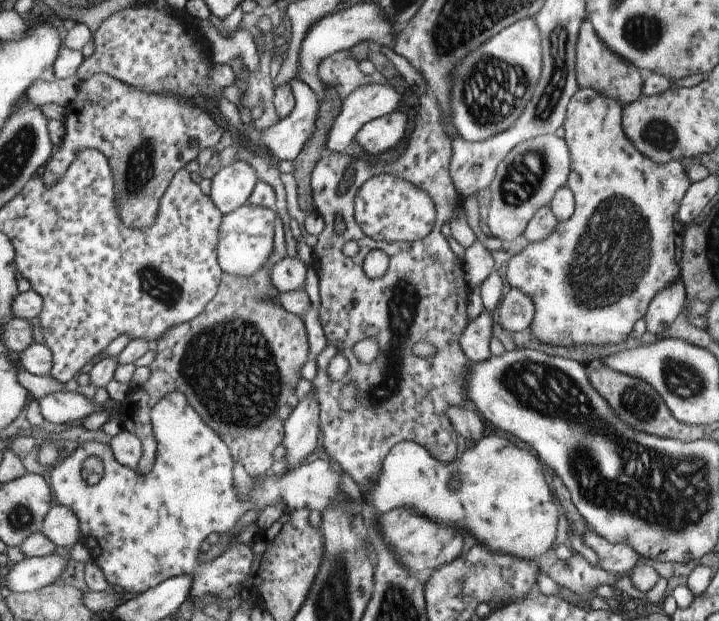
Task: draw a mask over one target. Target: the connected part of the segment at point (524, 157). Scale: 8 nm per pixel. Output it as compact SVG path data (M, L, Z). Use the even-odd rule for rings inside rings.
M539 135L516 144L499 161L490 182L491 202L487 208L487 228L495 238L513 240L522 234L533 213L550 203L557 189L565 186L569 174L568 146L563 137Z

